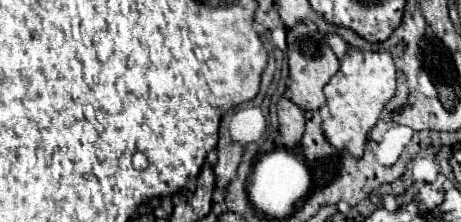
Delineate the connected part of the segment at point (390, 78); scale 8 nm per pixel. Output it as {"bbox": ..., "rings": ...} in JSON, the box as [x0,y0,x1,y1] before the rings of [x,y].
{"bbox":[323,47,397,157],"rings":[[[359,47],[347,49],[339,71],[325,87],[329,117],[323,121],[323,131],[333,147],[345,149],[353,157],[363,155],[369,131],[375,127],[385,103],[395,95],[395,77],[397,69],[389,51],[365,51]]]}

